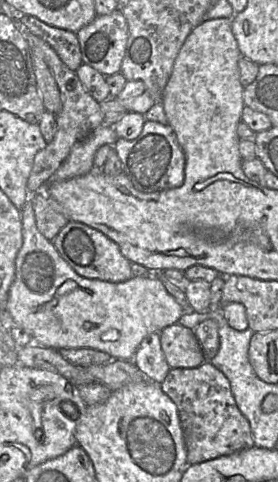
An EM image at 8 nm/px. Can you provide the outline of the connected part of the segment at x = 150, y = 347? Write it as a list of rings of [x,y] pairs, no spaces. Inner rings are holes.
[[[151,333],[142,340],[133,363],[146,379],[161,385],[171,368],[161,348],[160,333]]]

